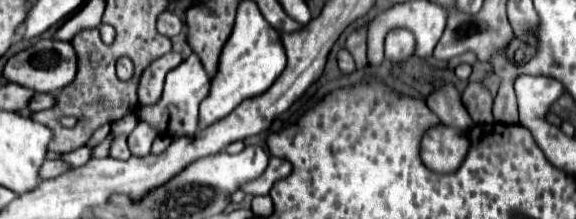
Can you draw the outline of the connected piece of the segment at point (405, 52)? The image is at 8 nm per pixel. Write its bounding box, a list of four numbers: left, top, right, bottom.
[386,28,414,63]

